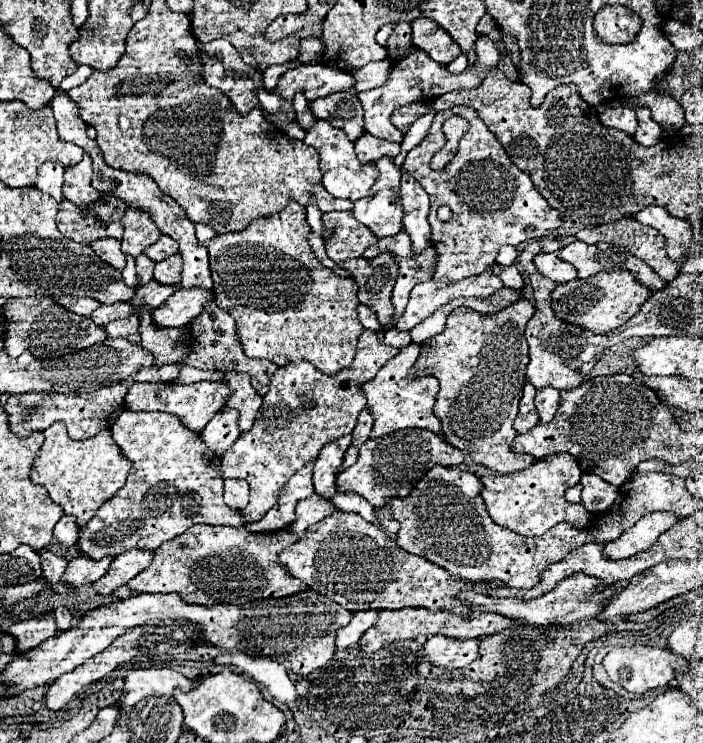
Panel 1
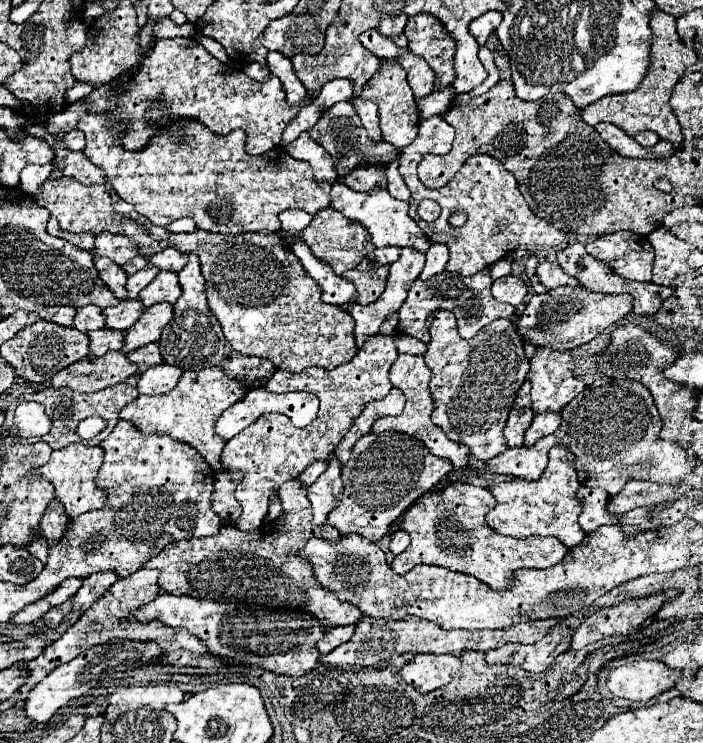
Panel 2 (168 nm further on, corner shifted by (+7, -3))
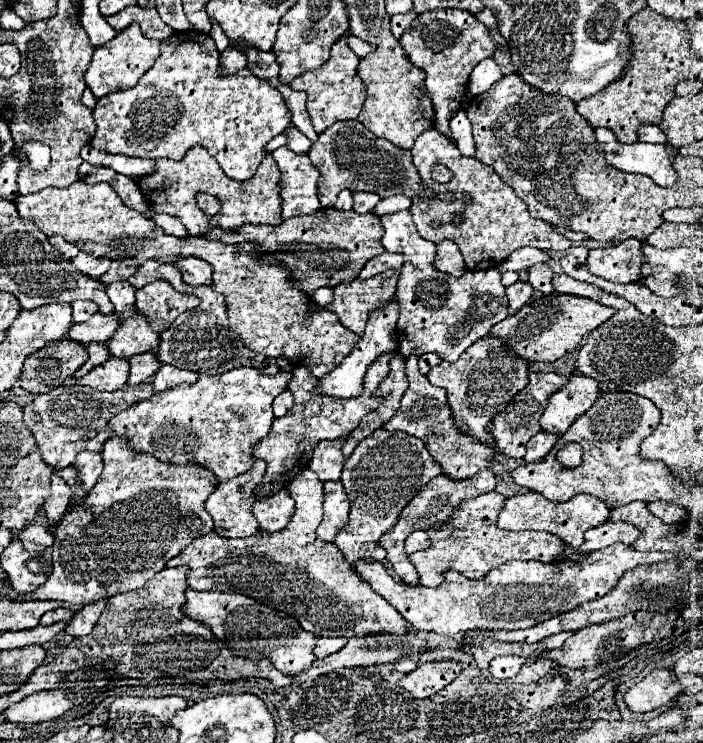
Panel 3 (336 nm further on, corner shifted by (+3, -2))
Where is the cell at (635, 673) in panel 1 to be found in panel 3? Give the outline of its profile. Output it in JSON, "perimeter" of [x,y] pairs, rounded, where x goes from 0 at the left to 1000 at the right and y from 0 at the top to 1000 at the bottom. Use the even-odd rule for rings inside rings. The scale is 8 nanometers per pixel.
{"perimeter":[[[927,902],[913,918],[893,926],[888,945],[899,958],[925,958],[953,942],[959,942],[973,929],[967,913],[956,902]]]}

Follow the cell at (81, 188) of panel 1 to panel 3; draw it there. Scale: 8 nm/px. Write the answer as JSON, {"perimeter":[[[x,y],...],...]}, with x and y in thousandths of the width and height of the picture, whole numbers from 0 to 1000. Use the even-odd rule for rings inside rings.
{"perimeter":[[[117,242],[94,250],[94,253],[63,253],[48,261],[26,264],[20,269],[26,288],[37,296],[48,296],[54,307],[65,315],[85,315],[97,326],[108,328],[119,339],[131,339],[134,345],[156,345],[159,350],[174,350],[174,347],[191,347],[196,353],[208,353],[213,347],[225,353],[245,353],[253,345],[279,345],[293,350],[302,363],[304,363],[304,390],[319,398],[321,406],[321,420],[327,428],[327,441],[341,452],[347,466],[353,471],[370,474],[384,482],[404,479],[415,493],[435,493],[444,498],[450,509],[458,509],[461,503],[472,501],[506,466],[512,458],[509,450],[501,444],[489,441],[481,431],[481,425],[458,412],[452,412],[435,393],[424,390],[415,377],[415,366],[401,358],[401,353],[387,342],[387,339],[373,339],[367,328],[358,326],[341,326],[341,328],[319,328],[316,323],[299,323],[296,318],[242,318],[230,312],[216,296],[205,293],[199,285],[182,280],[174,275],[171,264],[159,256],[156,248],[139,245],[139,248],[122,248]]]}

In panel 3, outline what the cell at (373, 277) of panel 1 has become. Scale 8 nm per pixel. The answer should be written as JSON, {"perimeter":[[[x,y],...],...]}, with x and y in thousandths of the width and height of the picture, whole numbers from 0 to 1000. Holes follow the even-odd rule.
{"perimeter":[[[552,363],[523,377],[504,374],[495,382],[484,382],[475,388],[475,404],[464,415],[478,420],[495,444],[515,452],[523,420],[560,401],[566,371],[569,363]]]}

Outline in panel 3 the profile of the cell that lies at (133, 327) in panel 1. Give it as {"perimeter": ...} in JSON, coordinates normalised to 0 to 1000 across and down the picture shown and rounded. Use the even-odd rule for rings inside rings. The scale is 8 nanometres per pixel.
{"perimeter":[[[128,460],[128,463],[125,463],[125,479],[128,479],[128,485],[125,485],[117,495],[108,498],[105,509],[119,506],[122,501],[128,501],[128,498],[131,498],[134,493],[139,493],[139,490],[148,490],[148,487],[156,482],[156,474],[154,474],[154,466],[151,466],[151,463],[145,463],[145,460]]]}

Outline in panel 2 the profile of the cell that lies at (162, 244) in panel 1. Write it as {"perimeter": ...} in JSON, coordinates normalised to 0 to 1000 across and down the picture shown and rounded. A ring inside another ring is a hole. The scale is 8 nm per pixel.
{"perimeter":[[[233,335],[230,341],[222,341],[222,343],[211,346],[211,351],[219,354],[222,359],[228,359],[228,362],[256,367],[256,362],[262,362],[265,354],[267,354],[267,343],[262,343],[250,335]]]}

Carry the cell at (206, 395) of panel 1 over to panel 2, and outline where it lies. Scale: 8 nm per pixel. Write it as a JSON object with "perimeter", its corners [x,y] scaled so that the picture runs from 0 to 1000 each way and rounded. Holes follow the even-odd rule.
{"perimeter":[[[299,494],[287,499],[265,499],[253,513],[250,524],[245,524],[236,532],[199,532],[193,540],[174,548],[171,564],[191,569],[202,583],[236,583],[250,594],[267,596],[282,610],[287,610],[293,623],[310,637],[316,631],[313,610],[321,594],[313,585],[307,585],[304,572],[319,556],[319,550],[347,537],[350,529],[353,521],[341,510],[316,502],[316,497],[310,494]]]}

